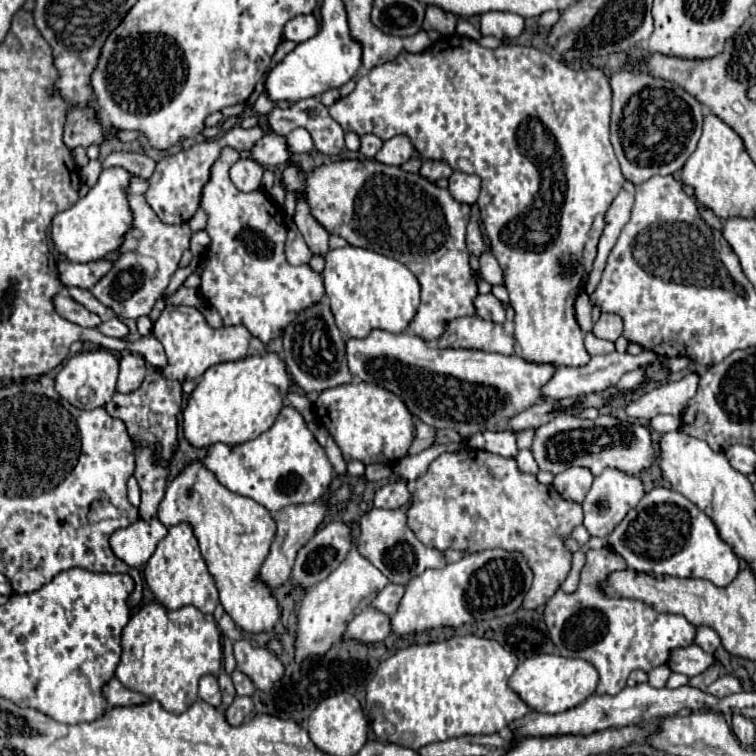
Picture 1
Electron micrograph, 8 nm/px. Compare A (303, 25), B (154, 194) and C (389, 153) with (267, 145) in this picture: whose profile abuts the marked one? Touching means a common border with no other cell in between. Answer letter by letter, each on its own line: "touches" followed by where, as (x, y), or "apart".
A: apart
B: touches (258, 140)
C: apart

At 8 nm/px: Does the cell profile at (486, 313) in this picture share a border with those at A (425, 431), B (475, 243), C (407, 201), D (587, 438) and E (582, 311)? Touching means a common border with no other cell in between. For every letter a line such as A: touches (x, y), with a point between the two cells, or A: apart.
A: apart
B: apart
C: touches (474, 304)
D: apart
E: apart

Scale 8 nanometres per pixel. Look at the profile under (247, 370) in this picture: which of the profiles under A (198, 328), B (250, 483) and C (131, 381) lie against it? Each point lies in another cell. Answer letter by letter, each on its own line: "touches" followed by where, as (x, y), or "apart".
A: touches (221, 363)
B: touches (249, 439)
C: apart

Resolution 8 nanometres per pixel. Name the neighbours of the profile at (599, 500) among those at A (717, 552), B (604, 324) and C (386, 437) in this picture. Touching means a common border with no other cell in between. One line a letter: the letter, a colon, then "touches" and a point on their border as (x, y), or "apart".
A: touches (626, 514)
B: apart
C: apart

